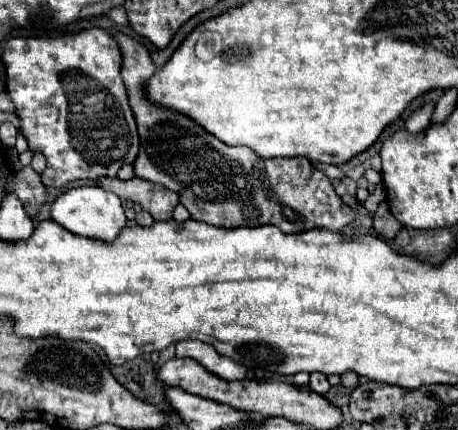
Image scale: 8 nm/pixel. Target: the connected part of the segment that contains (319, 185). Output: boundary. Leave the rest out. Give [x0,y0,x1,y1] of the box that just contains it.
[111,31,355,233]

